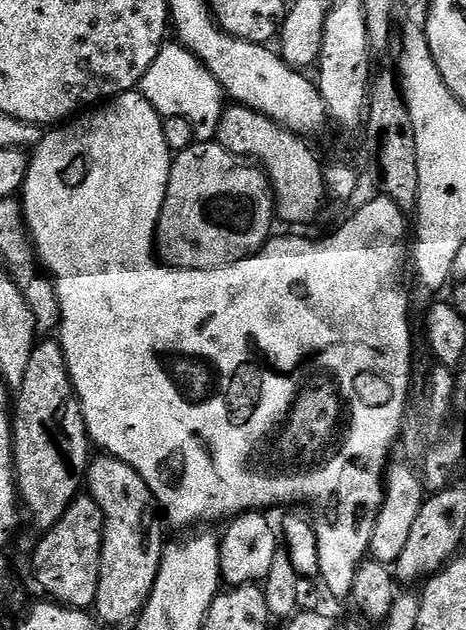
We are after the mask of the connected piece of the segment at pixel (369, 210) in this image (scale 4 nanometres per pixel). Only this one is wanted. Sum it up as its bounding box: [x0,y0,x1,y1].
[19,91,413,598]

